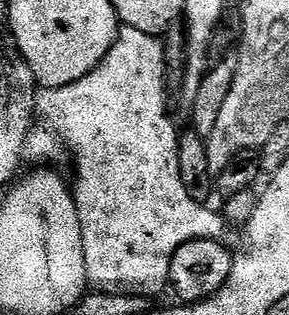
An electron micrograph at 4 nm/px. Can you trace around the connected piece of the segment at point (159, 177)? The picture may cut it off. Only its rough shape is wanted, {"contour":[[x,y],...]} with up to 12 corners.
{"contour":[[159,37],[36,112],[74,155],[91,289],[155,298],[226,217],[180,178]]}

